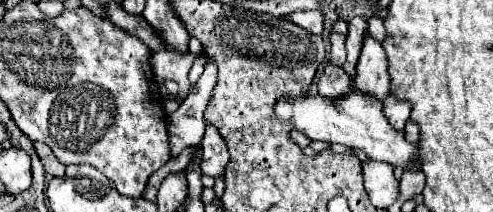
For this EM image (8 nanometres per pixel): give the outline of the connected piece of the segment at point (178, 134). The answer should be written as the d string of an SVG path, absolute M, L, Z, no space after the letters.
M212 59L206 61L204 73L198 79L196 89L190 89L184 103L170 115L170 151L172 157L178 155L184 147L196 145L204 135L204 111L210 103L212 89L216 85L216 63Z

